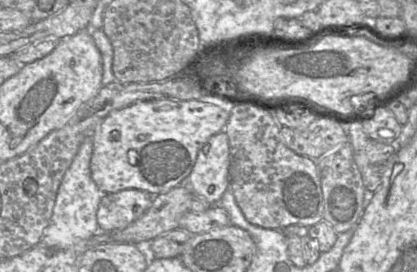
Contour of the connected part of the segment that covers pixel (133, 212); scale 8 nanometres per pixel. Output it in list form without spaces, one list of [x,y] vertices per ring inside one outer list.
[[[138,189],[105,194],[97,211],[99,232],[124,229],[140,218],[152,205],[153,196]]]

